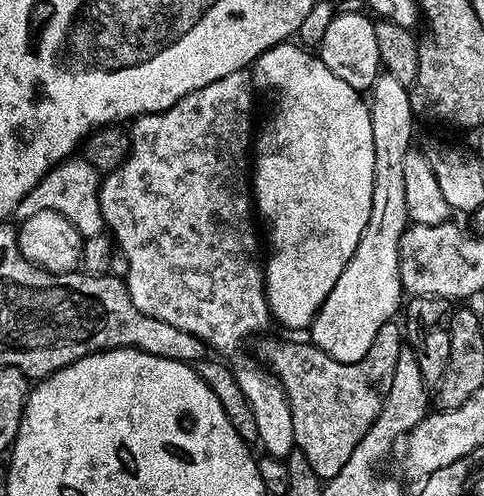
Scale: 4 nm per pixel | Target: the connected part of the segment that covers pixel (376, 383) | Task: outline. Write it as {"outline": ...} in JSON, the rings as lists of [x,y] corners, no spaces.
{"outline":[[[395,321],[382,324],[378,336],[374,336],[374,344],[370,344],[370,352],[366,352],[366,356],[362,356],[362,360],[354,364],[342,364],[326,356],[326,352],[322,352],[308,340],[284,343],[271,342],[268,338],[261,340],[260,350],[268,361],[264,361],[267,369],[276,375],[284,395],[288,398],[296,446],[306,456],[306,460],[310,460],[310,468],[314,468],[320,479],[327,480],[342,472],[342,464],[350,460],[350,452],[358,448],[358,440],[362,440],[370,424],[374,424],[382,408],[382,400],[386,392],[390,392],[390,380],[394,380],[394,364],[398,364],[401,345],[402,330]]]}

